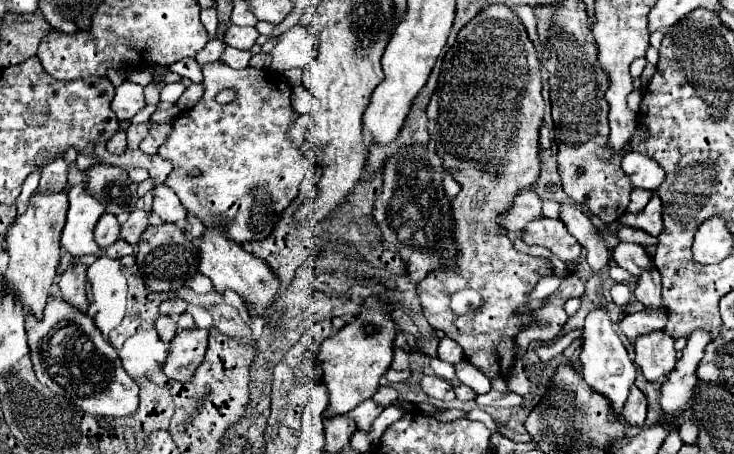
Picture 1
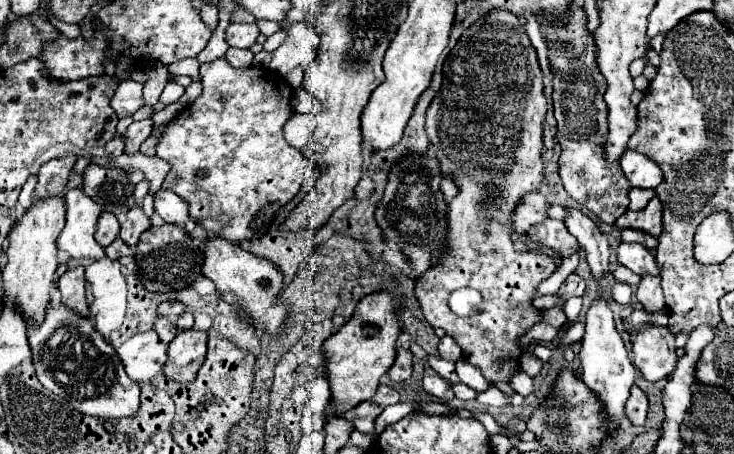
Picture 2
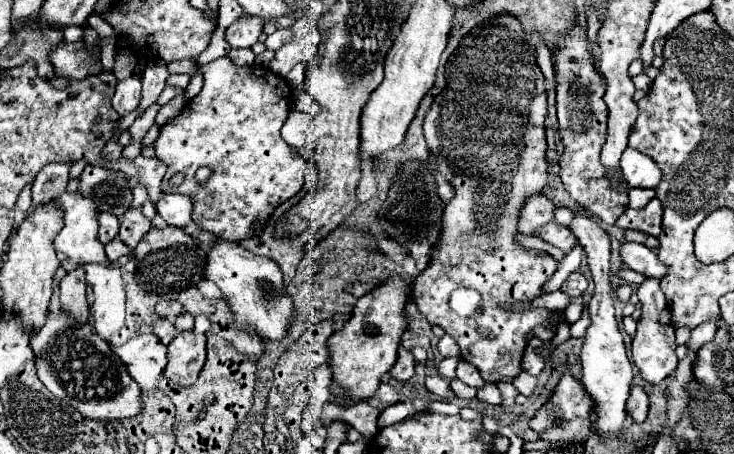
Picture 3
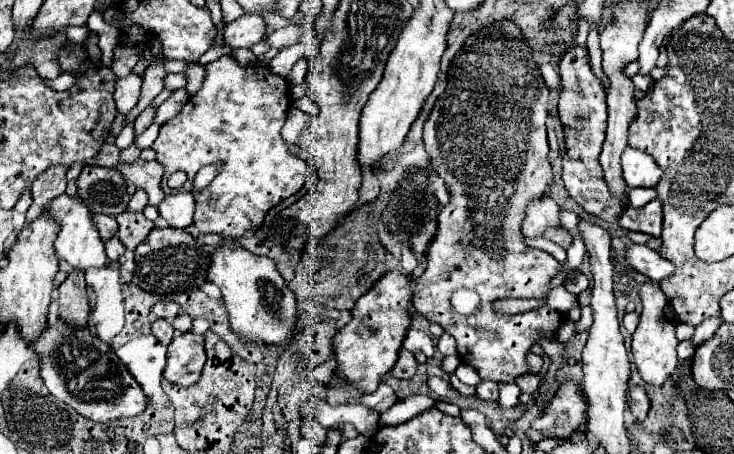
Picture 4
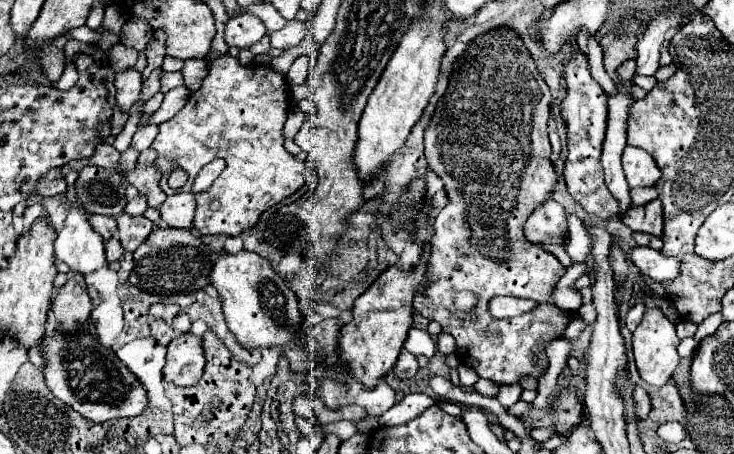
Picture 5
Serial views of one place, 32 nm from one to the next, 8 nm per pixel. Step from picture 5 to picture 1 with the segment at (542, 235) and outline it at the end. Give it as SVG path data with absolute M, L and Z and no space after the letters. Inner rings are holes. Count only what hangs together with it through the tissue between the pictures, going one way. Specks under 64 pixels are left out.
M522 192L520 196L516 196L512 208L500 220L500 224L504 224L504 228L510 232L520 234L524 232L528 222L540 220L540 218L542 218L542 198L536 192Z

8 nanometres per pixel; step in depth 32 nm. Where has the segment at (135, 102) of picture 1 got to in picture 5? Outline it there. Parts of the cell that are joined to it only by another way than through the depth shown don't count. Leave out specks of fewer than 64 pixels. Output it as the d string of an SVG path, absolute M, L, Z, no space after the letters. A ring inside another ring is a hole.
M126 68L126 70L118 72L116 74L116 88L118 88L118 94L116 94L118 106L128 112L130 106L134 104L134 100L138 98L140 88L142 88L140 72L136 72L134 68Z

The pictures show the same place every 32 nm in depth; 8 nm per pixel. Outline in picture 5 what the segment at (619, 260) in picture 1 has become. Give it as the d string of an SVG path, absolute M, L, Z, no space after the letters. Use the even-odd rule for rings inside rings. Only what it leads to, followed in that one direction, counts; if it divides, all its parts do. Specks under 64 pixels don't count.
M638 246L630 258L644 276L658 280L658 282L674 280L680 274L680 266L682 266L682 262L678 258L664 256L662 252L656 252L646 246Z

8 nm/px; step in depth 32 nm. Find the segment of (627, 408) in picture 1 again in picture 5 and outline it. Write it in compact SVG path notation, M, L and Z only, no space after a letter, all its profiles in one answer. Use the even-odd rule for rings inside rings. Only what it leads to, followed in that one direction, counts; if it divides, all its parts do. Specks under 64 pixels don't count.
M642 386L634 388L634 404L636 404L636 414L638 414L640 420L644 420L650 414L650 410L652 410L650 396L648 396L648 392Z

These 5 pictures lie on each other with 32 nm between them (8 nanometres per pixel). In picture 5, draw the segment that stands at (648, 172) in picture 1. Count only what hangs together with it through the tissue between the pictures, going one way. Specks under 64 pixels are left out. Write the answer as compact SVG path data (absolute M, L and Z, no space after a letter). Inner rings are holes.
M628 144L624 148L622 164L624 164L624 172L628 176L630 188L654 186L660 178L660 170L658 170L656 162L652 160L652 156L646 150L640 150L636 146Z

